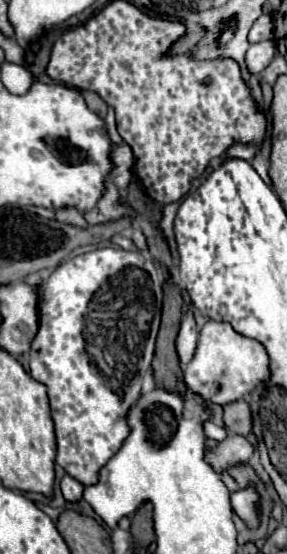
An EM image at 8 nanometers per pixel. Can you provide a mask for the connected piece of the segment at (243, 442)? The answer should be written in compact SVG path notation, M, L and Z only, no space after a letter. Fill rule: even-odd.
M228 436L214 450L206 452L206 460L210 460L212 468L220 474L226 466L248 462L254 454L254 444L246 436Z

